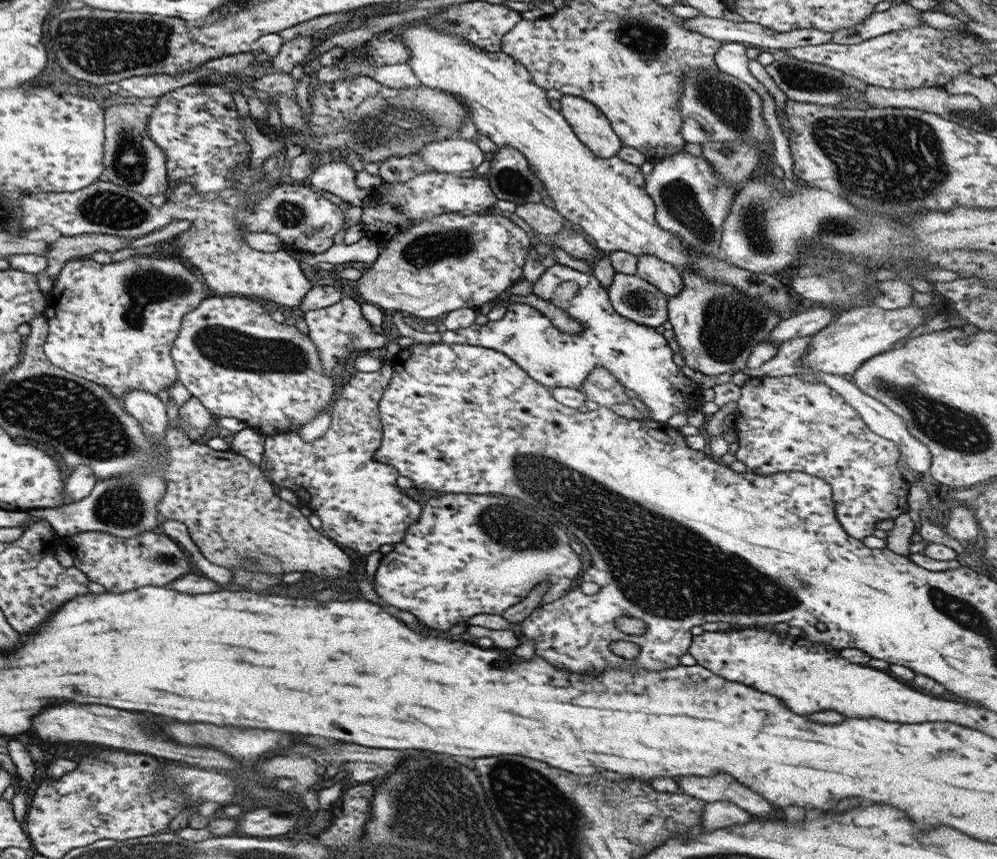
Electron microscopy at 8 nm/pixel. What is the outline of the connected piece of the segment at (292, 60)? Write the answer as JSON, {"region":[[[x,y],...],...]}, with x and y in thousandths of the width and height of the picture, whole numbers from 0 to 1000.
{"region":[[[310,40],[283,49],[280,61],[272,69],[272,77],[276,79],[275,84],[290,86],[294,76],[301,73],[305,66],[310,64],[316,51],[317,44]]]}

